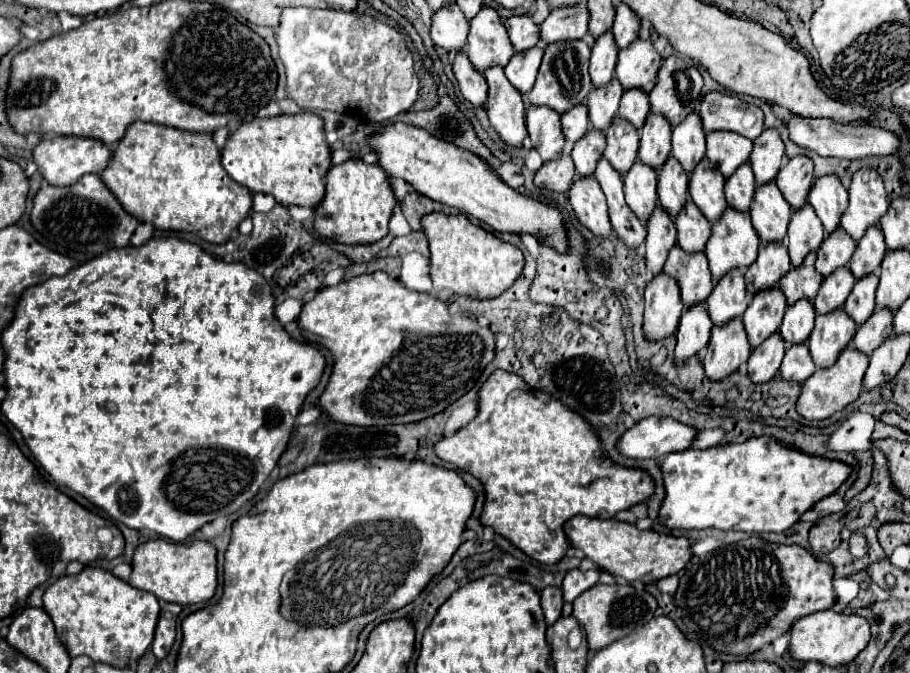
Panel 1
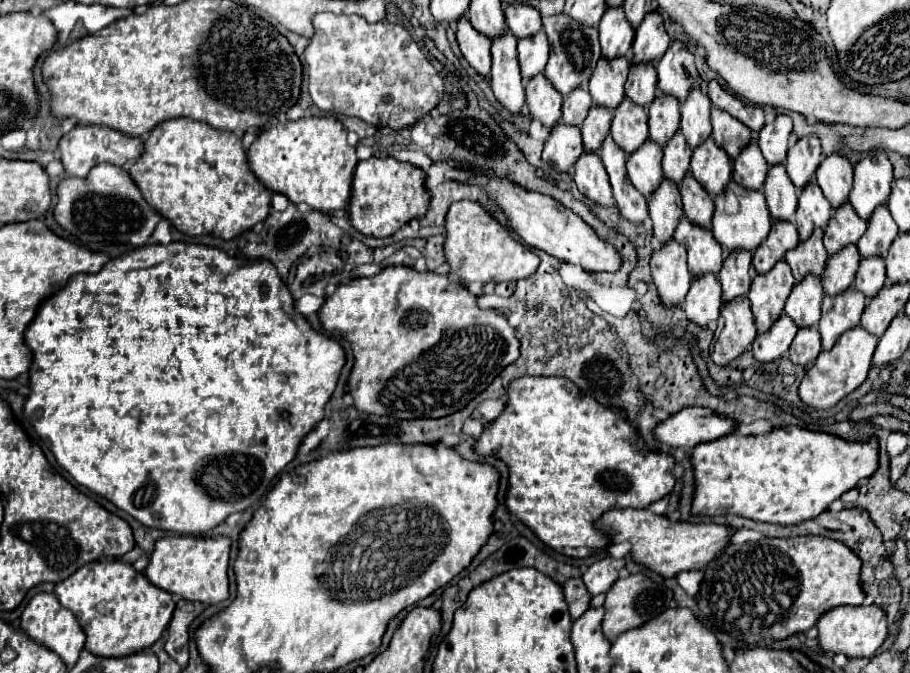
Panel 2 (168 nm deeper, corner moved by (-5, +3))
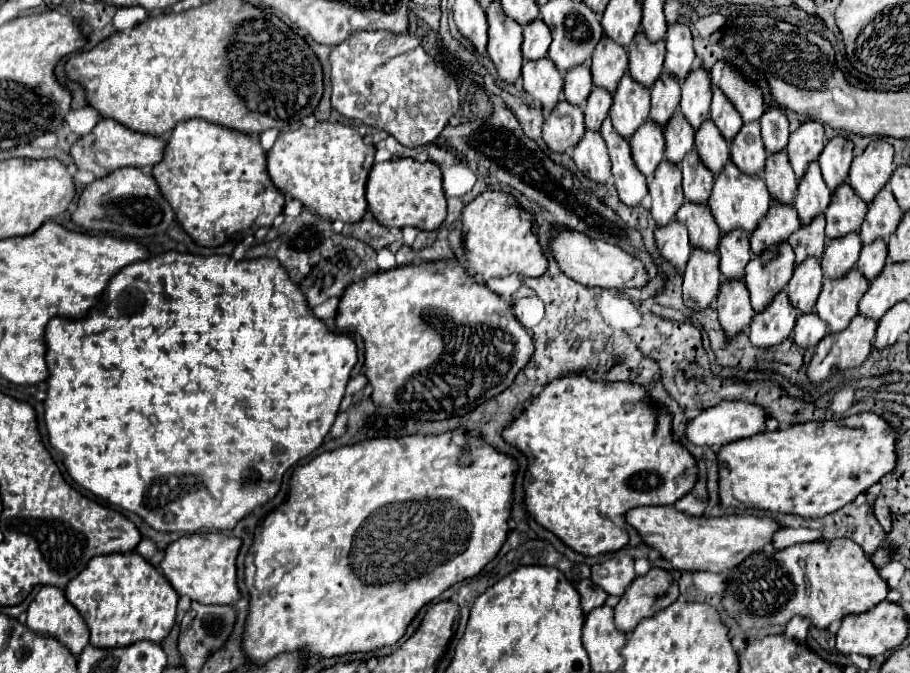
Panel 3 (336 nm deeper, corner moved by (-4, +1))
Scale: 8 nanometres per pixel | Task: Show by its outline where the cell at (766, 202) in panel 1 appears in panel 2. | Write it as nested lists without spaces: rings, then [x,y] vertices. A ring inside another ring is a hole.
[[[773,166],[769,168],[763,194],[767,200],[767,208],[773,220],[791,220],[797,210],[797,198],[799,190],[789,182],[789,176],[785,172],[785,166]]]

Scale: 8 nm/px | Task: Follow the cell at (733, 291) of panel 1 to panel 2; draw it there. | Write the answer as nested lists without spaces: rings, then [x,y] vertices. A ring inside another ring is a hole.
[[[729,254],[719,272],[719,282],[723,288],[723,304],[745,296],[751,286],[751,254]]]

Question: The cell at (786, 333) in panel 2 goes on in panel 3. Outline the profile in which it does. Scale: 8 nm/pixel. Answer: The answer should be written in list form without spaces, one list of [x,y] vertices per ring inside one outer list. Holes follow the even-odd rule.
[[[786,290],[778,292],[764,312],[752,316],[750,322],[750,342],[758,348],[770,348],[786,340],[794,328],[798,310],[790,304]]]

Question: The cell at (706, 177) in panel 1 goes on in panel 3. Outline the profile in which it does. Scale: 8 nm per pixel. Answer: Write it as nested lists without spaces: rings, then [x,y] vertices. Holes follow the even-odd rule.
[[[706,120],[698,132],[696,132],[696,150],[702,156],[702,162],[714,172],[718,174],[726,160],[730,160],[730,148],[726,154],[726,138],[722,136],[722,132],[716,128],[716,124],[712,120]]]

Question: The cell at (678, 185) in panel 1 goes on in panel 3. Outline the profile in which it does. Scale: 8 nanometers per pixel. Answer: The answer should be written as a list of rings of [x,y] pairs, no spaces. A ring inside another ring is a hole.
[[[676,112],[664,126],[666,134],[666,158],[680,164],[682,156],[694,148],[694,128],[682,112]]]

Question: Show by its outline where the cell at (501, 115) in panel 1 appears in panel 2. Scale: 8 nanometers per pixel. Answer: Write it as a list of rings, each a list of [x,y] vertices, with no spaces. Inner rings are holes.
[[[507,32],[497,38],[491,46],[493,66],[491,66],[491,88],[499,104],[513,116],[519,116],[525,104],[525,88],[521,84],[519,64],[517,64],[517,38]]]

